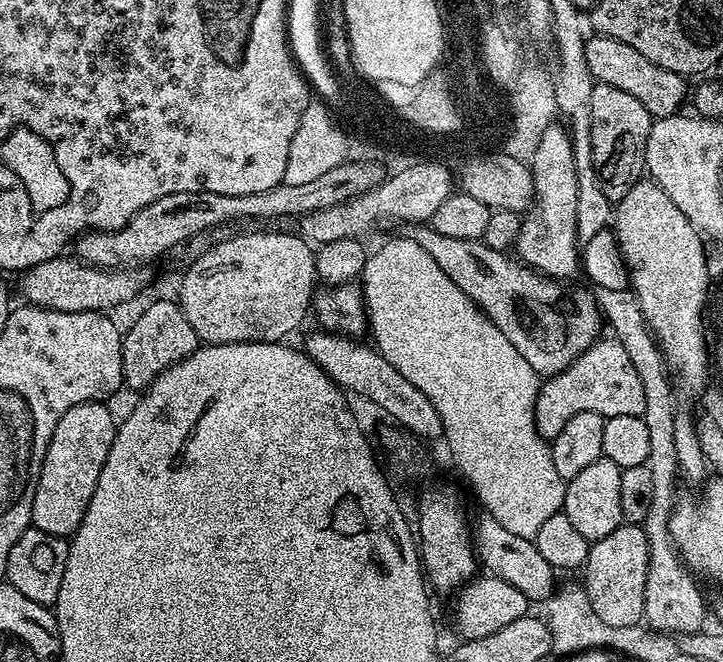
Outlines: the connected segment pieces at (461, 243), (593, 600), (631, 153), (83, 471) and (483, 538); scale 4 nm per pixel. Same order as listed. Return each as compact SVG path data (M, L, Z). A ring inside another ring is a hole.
M416 226L411 229L410 239L418 242L438 266L476 304L477 308L487 316L502 334L506 334L506 339L514 345L514 350L534 366L536 373L542 378L556 376L566 366L570 366L572 361L579 358L589 346L595 344L601 335L602 313L599 305L596 304L596 297L591 291L584 288L567 288L569 285L563 280L556 279L555 276L547 276L519 259L508 257L507 251L492 248L483 240L467 240L466 238L446 238L446 234L438 234L430 226Z
M621 522L606 534L606 538L589 543L588 557L582 569L582 587L594 614L598 614L607 626L634 627L643 621L647 569L648 543L641 525Z
M592 85L592 136L594 170L602 190L611 202L619 202L645 175L646 142L654 117L638 98L618 90L618 86Z
M104 402L79 404L66 410L66 414L58 418L58 426L54 426L54 434L50 438L50 446L44 455L40 477L34 490L31 527L42 530L46 534L65 538L71 537L72 533L78 530L86 514L86 506L90 506L90 498L94 498L94 490L98 486L98 474L102 474L102 466L106 466L106 454L110 454L110 446L116 437L118 420L117 417L112 417L108 406Z
M480 514L480 517L474 520L472 542L479 567L485 573L502 578L502 582L510 582L510 586L522 590L522 594L530 602L543 602L553 595L557 587L557 573L550 566L550 562L546 562L546 558L538 554L532 540L518 538L518 534L510 534L510 530L505 530L492 516Z

